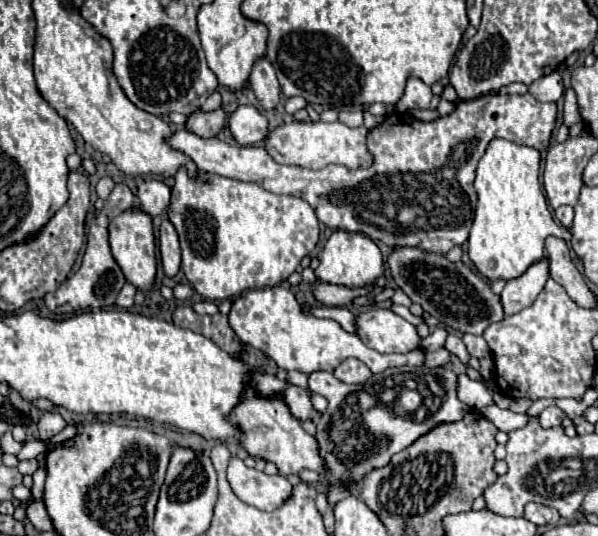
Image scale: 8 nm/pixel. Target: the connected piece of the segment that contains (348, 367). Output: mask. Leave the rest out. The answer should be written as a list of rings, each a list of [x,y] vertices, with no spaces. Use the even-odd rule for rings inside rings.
[[[346,359],[334,369],[334,377],[344,383],[366,383],[372,377],[372,371],[358,359]]]

